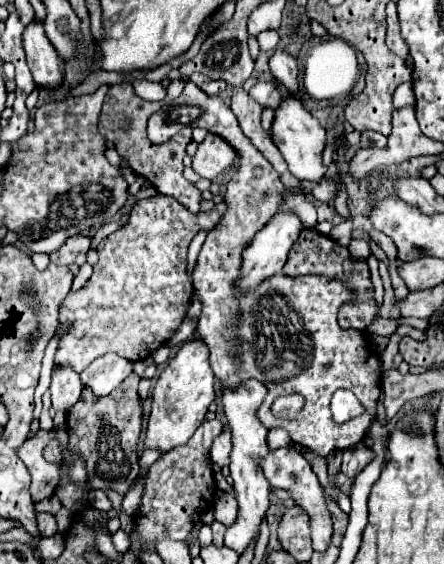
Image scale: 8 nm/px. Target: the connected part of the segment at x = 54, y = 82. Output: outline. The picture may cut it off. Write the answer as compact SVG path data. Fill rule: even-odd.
M31 22L27 26L27 30L23 32L23 48L37 86L45 90L61 88L65 76L65 62L59 58L53 44L45 36L43 24Z

